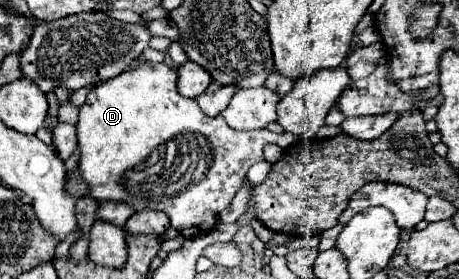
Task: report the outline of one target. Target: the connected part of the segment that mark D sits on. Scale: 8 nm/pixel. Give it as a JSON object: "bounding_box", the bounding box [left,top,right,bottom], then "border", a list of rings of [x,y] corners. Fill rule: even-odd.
{"bounding_box":[78,64,294,238],"border":[[[140,64],[136,70],[122,72],[94,86],[78,120],[78,148],[80,162],[78,172],[90,188],[90,196],[96,200],[112,200],[130,204],[136,212],[158,210],[168,214],[170,226],[184,238],[196,238],[214,228],[216,216],[224,210],[236,192],[242,188],[246,172],[252,164],[262,162],[262,148],[274,144],[274,138],[282,138],[282,148],[294,142],[290,132],[274,134],[270,130],[240,132],[230,128],[222,116],[206,116],[196,100],[180,96],[176,90],[176,70],[166,64]]]}

